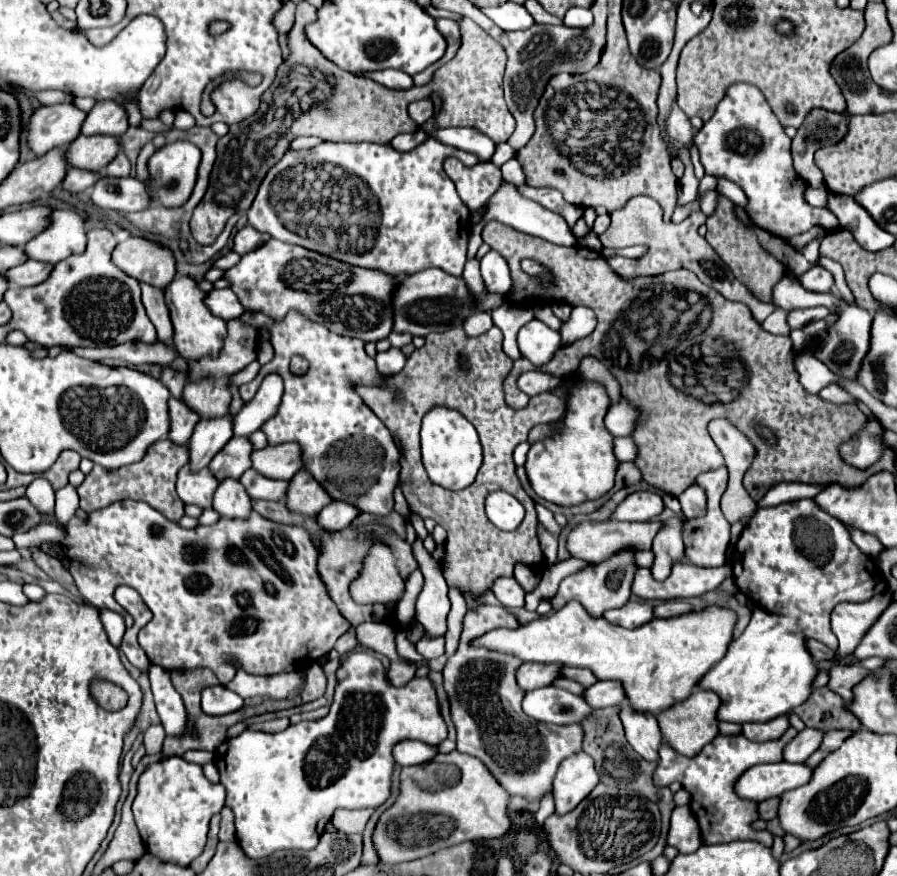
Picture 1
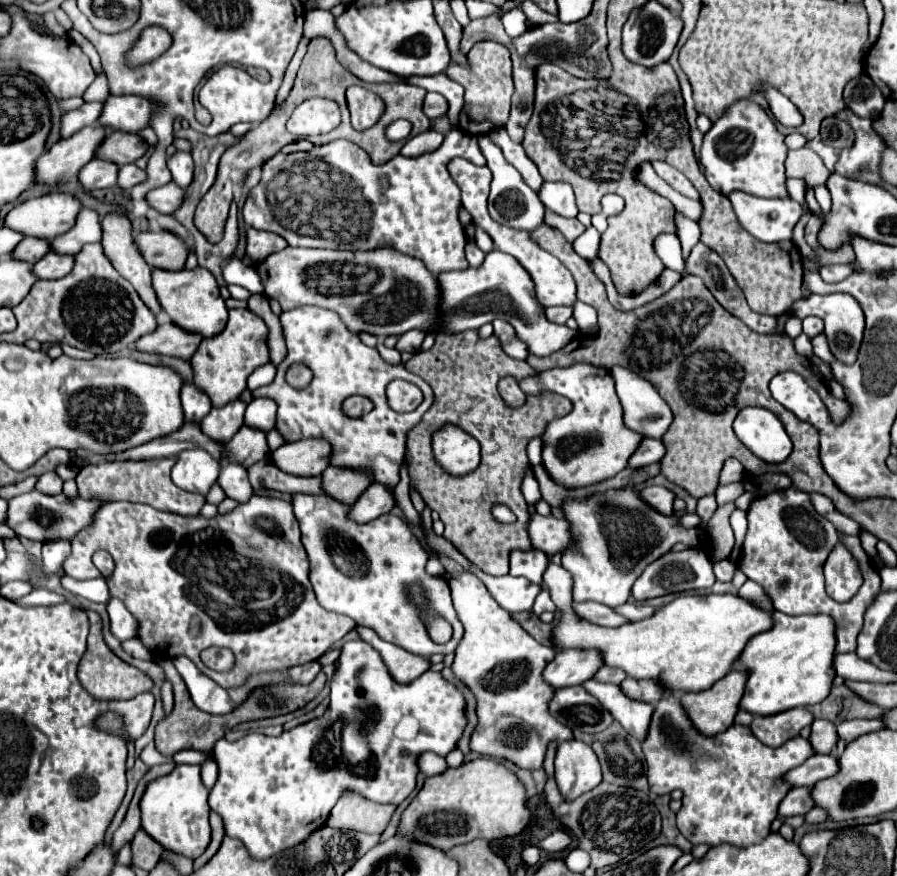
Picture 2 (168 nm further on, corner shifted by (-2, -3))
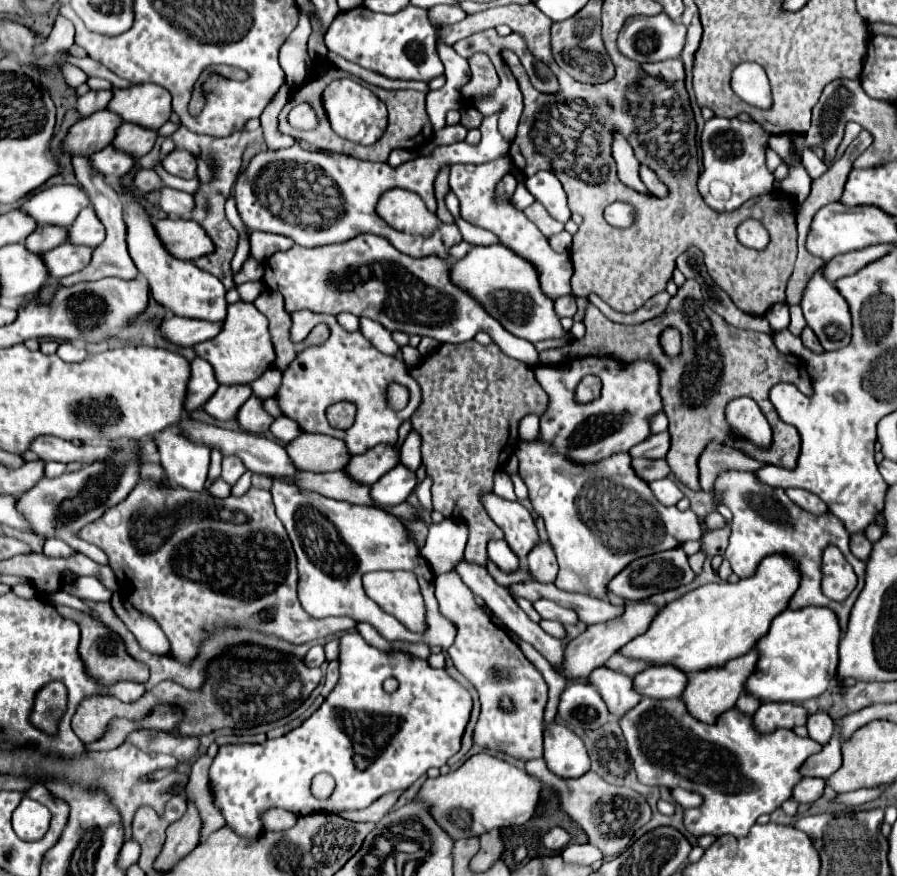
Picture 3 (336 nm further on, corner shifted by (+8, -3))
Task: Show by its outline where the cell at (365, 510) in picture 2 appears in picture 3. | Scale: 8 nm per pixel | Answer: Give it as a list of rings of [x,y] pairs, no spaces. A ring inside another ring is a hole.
[[[403,463],[393,467],[387,475],[383,475],[375,485],[371,485],[371,495],[375,495],[377,503],[403,503],[409,493],[417,485],[415,471],[407,469]]]

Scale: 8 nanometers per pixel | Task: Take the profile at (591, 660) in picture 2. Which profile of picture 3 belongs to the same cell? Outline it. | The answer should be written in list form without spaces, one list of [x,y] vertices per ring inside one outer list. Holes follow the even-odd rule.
[[[627,601],[625,603],[625,611],[611,619],[611,621],[605,621],[605,623],[599,623],[599,625],[591,625],[587,627],[579,637],[571,639],[565,647],[565,661],[563,661],[563,667],[559,669],[559,673],[565,677],[565,679],[577,679],[577,677],[587,677],[595,667],[601,667],[607,663],[607,659],[617,653],[623,645],[627,645],[631,639],[635,639],[637,635],[643,635],[651,621],[655,619],[655,615],[659,613],[659,605],[655,603],[647,603],[647,601]]]

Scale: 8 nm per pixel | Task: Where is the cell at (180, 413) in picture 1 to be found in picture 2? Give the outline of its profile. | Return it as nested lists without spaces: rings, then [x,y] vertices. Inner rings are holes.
[[[183,385],[181,405],[185,413],[185,423],[201,423],[201,419],[211,411],[211,403],[203,391],[195,385]]]

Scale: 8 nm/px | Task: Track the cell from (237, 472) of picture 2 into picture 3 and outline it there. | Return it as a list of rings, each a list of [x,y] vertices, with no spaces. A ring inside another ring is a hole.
[[[225,455],[223,457],[223,473],[221,473],[221,479],[225,479],[227,483],[235,485],[235,481],[245,473],[245,465],[239,457],[233,457],[233,455]]]

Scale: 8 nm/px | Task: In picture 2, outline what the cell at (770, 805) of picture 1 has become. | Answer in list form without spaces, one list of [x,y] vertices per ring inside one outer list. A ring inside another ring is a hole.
[[[793,787],[783,801],[779,803],[779,817],[805,815],[813,807],[813,799],[809,799],[809,787]]]

